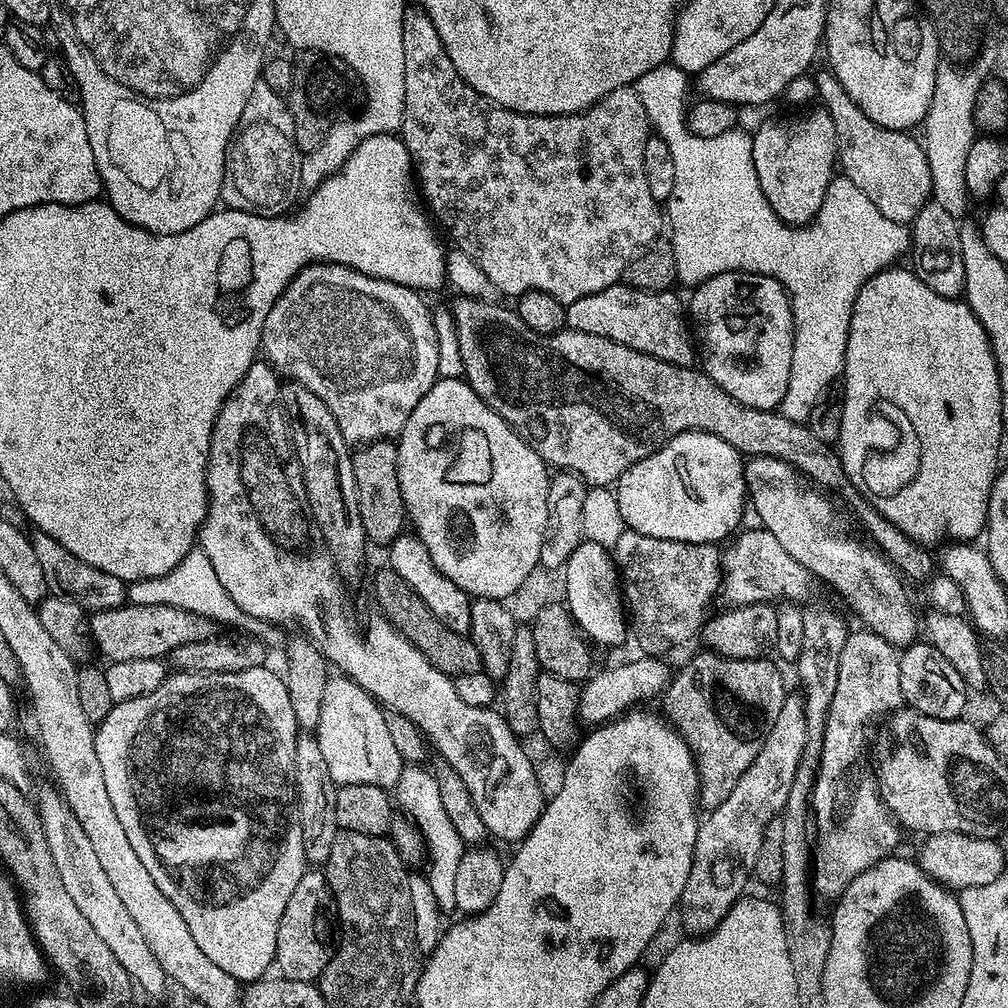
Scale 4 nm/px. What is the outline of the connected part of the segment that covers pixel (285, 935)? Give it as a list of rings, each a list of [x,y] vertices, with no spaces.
[[[320,870],[304,871],[294,894],[290,894],[290,902],[286,902],[282,922],[278,922],[274,964],[277,969],[280,967],[278,972],[281,977],[310,983],[319,981],[321,974],[324,973],[324,967],[330,959],[330,948],[324,945],[324,936],[320,933],[320,911],[329,900],[327,875]]]

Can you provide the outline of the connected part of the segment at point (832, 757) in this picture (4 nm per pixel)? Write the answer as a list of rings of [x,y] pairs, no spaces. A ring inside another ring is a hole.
[[[867,630],[849,631],[838,664],[838,687],[824,723],[820,765],[816,768],[810,801],[814,821],[812,884],[815,893],[829,902],[839,898],[858,874],[870,870],[880,860],[889,859],[900,844],[902,829],[880,797],[880,781],[870,759],[870,745],[874,740],[872,723],[883,721],[903,704],[897,645]]]

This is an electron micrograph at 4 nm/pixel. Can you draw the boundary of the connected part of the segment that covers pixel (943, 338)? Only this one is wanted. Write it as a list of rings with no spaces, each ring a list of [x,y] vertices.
[[[907,267],[885,268],[859,285],[854,310],[850,318],[850,334],[846,338],[846,354],[842,373],[842,430],[838,441],[840,461],[850,482],[875,506],[887,520],[894,522],[898,530],[921,546],[936,544],[943,536],[952,542],[972,542],[985,531],[988,522],[988,499],[996,481],[1000,464],[1000,439],[1006,436],[1002,426],[1002,394],[998,386],[998,366],[991,353],[986,330],[963,299],[934,294],[930,286],[922,284],[916,273]]]

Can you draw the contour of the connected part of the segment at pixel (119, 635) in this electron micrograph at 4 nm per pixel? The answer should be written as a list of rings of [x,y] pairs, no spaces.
[[[126,602],[113,609],[95,611],[88,620],[88,631],[106,660],[129,661],[130,658],[167,657],[186,642],[198,642],[214,635],[213,621],[194,614],[190,610],[178,610],[174,606],[146,606]]]

